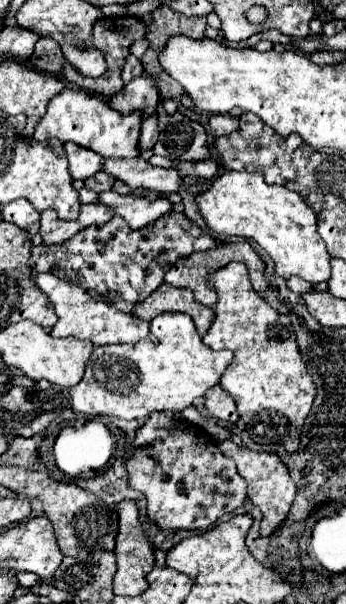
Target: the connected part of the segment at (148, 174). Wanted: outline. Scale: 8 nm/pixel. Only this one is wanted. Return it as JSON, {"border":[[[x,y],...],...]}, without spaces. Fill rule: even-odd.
{"border":[[[143,157],[133,159],[105,159],[103,169],[107,175],[133,187],[149,187],[161,193],[173,193],[181,185],[181,175],[175,169],[153,167]]]}

